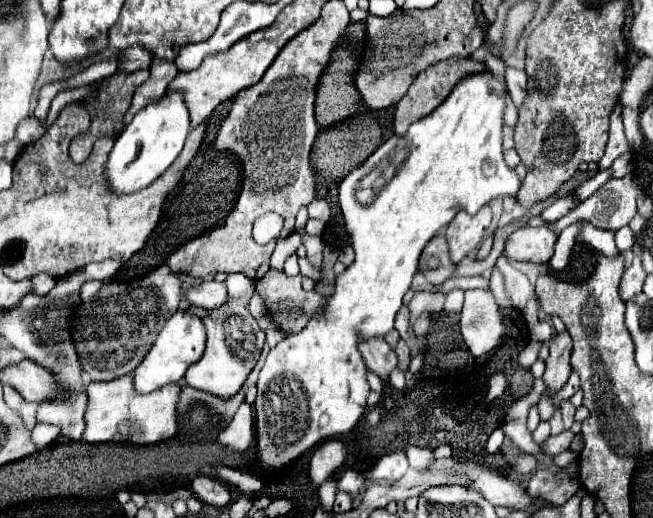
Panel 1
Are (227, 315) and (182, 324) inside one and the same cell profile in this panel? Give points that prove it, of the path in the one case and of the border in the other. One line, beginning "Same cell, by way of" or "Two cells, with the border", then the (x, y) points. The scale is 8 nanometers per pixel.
Two cells, with the border (184, 377), (189, 365), (196, 363), (205, 350), (206, 333), (201, 319)

